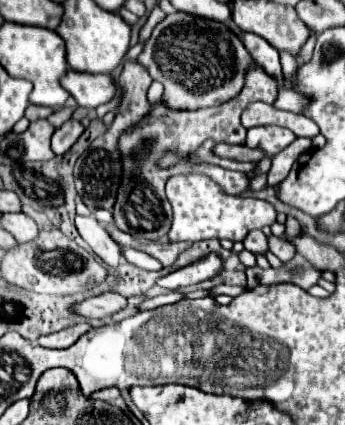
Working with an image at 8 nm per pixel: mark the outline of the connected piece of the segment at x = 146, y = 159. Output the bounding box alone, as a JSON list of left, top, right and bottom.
[114,67,276,239]

